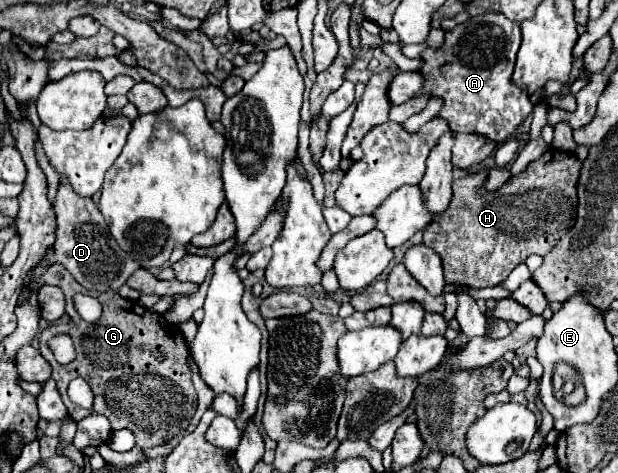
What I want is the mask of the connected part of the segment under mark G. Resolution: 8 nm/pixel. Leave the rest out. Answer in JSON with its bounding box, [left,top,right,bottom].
[38,266,198,448]

